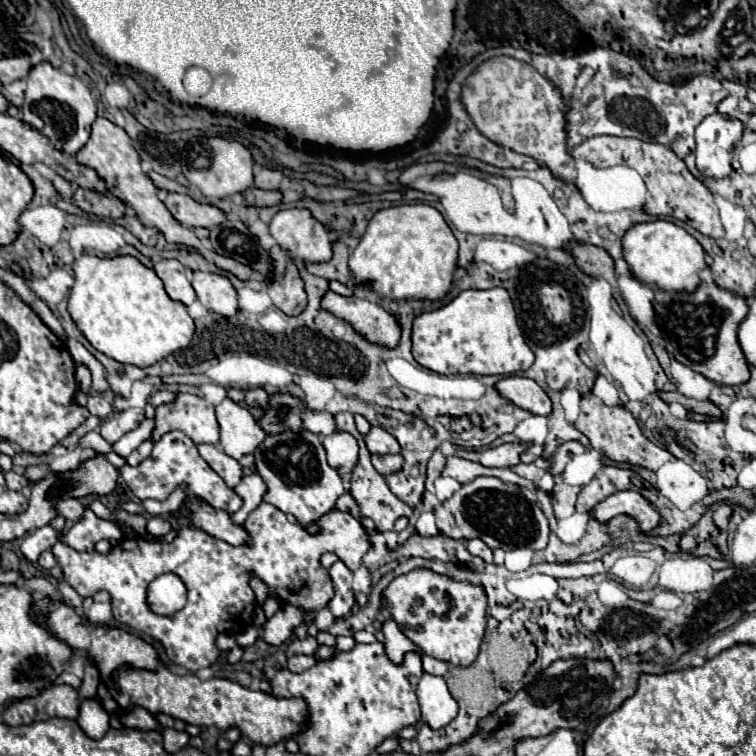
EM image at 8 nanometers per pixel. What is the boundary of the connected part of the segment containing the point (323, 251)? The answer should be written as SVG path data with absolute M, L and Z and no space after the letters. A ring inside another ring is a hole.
M282 209L270 221L270 233L280 247L310 263L332 259L328 229L308 209Z

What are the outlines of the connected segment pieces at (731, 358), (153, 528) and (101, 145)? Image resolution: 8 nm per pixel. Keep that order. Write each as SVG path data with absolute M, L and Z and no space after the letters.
M700 283L696 291L664 291L664 289L656 289L654 295L654 311L656 311L656 323L662 331L662 339L660 345L682 365L702 373L704 377L708 377L710 381L718 383L718 385L742 385L746 383L746 379L750 379L750 371L748 371L748 363L746 357L742 353L742 347L738 343L738 323L746 317L748 305L746 299L740 295L734 295L722 287L718 287L716 283Z
M152 517L152 519L148 521L148 525L146 525L146 531L148 531L150 535L156 535L156 537L166 535L170 529L172 529L170 523L164 521L164 519L160 519L160 517Z
M98 117L98 119L94 121L90 139L88 139L88 143L76 153L76 161L82 163L82 165L92 167L94 171L98 171L98 175L102 175L102 179L104 179L106 185L112 189L112 193L114 193L116 197L120 197L124 203L128 203L130 209L136 213L136 217L142 219L144 225L160 229L160 231L164 233L166 241L170 241L170 243L182 243L182 245L190 245L190 247L200 249L200 253L202 253L206 259L214 261L220 269L238 275L240 279L246 279L246 277L252 273L250 267L246 267L246 265L242 265L242 263L238 263L238 261L234 261L234 259L230 259L230 257L222 257L222 255L216 255L216 253L204 249L202 243L198 241L198 237L196 237L190 229L182 227L182 225L170 215L168 207L166 207L166 205L158 199L158 195L156 195L156 193L158 193L156 185L152 183L152 179L150 179L148 175L142 173L142 169L140 169L140 155L138 155L138 151L134 149L132 139L128 137L128 133L126 133L122 127L118 127L118 125L112 123L110 119Z

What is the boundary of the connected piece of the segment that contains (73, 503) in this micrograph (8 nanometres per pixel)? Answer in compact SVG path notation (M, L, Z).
M62 499L58 501L58 513L70 521L80 521L84 515L84 505L78 499Z

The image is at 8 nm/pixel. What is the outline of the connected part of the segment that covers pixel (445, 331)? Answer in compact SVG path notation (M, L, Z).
M504 287L466 289L444 307L418 315L412 323L412 355L424 369L440 375L514 375L528 371L534 363Z

